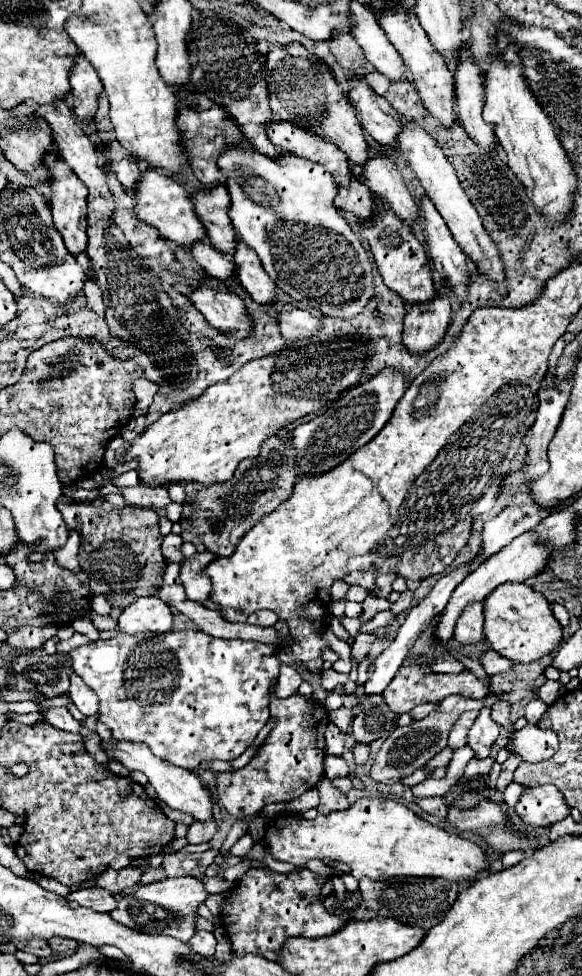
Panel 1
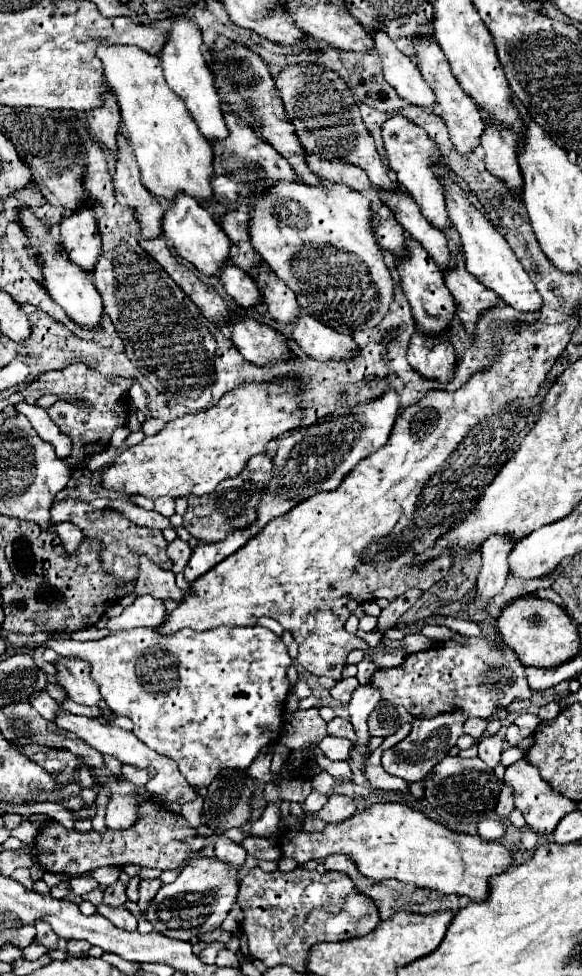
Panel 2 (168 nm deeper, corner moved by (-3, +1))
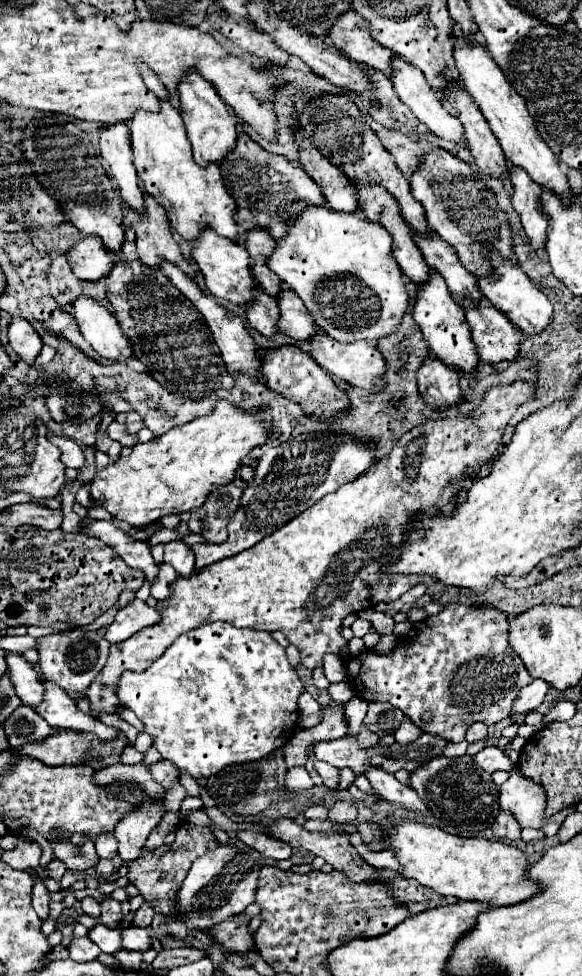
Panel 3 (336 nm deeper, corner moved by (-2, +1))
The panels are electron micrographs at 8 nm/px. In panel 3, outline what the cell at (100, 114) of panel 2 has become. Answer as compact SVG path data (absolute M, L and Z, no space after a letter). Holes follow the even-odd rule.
M117 123L101 131L101 155L109 163L111 175L119 185L121 199L139 215L145 215L143 193L137 183L137 173L131 161L131 143L127 135L127 125Z

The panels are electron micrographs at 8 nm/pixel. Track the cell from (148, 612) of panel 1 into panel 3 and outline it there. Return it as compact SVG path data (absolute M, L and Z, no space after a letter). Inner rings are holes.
M133 599L123 609L119 609L115 621L107 627L105 637L109 639L109 643L121 643L135 635L137 631L141 631L143 627L159 623L159 619L161 617L153 607L149 607L141 599Z

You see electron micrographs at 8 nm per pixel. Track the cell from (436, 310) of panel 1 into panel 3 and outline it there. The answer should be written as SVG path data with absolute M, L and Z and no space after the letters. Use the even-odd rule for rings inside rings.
M427 359L421 365L421 371L417 373L423 401L437 411L449 409L463 401L459 379L461 375L453 367L447 367L437 359Z

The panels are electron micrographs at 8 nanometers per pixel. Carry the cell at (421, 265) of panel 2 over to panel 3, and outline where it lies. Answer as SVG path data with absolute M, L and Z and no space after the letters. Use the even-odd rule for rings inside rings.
M431 271L429 281L425 285L419 285L419 289L417 289L417 303L415 303L413 317L415 317L417 325L421 327L423 337L429 343L429 349L441 363L455 367L465 377L473 377L477 373L479 355L477 355L477 347L475 347L473 339L471 339L471 329L465 321L465 309L453 301L453 297L449 295L449 291L445 287L445 281L435 271Z

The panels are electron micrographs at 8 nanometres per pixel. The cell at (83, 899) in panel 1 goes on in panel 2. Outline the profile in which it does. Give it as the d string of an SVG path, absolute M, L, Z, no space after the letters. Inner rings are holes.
M100 903L100 905L96 905L96 911L102 913L106 919L110 919L114 925L118 925L122 929L128 929L128 931L136 929L138 919L124 907L108 907L106 903Z

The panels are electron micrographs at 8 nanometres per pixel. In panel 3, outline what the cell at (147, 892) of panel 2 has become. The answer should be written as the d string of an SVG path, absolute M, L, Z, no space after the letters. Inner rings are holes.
M143 903L139 907L139 911L133 915L131 925L135 925L135 927L149 927L151 921L153 921L153 917L155 917L155 911L153 911L151 903Z

